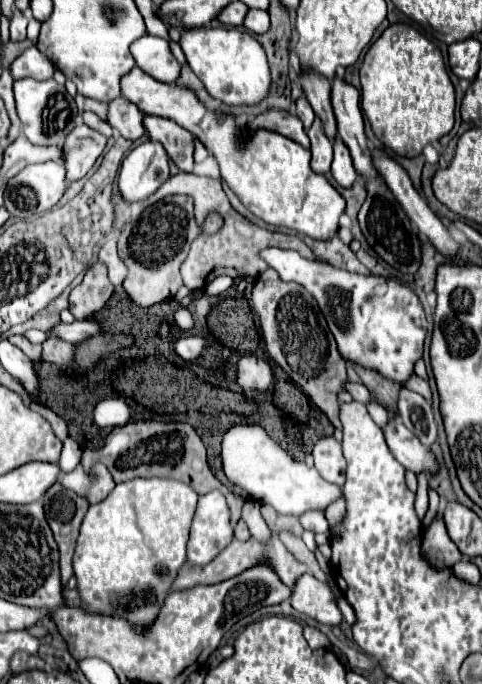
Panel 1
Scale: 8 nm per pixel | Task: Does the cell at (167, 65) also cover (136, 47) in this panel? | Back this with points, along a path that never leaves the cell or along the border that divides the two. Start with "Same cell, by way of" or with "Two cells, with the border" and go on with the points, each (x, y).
Same cell, by way of (151, 62)

